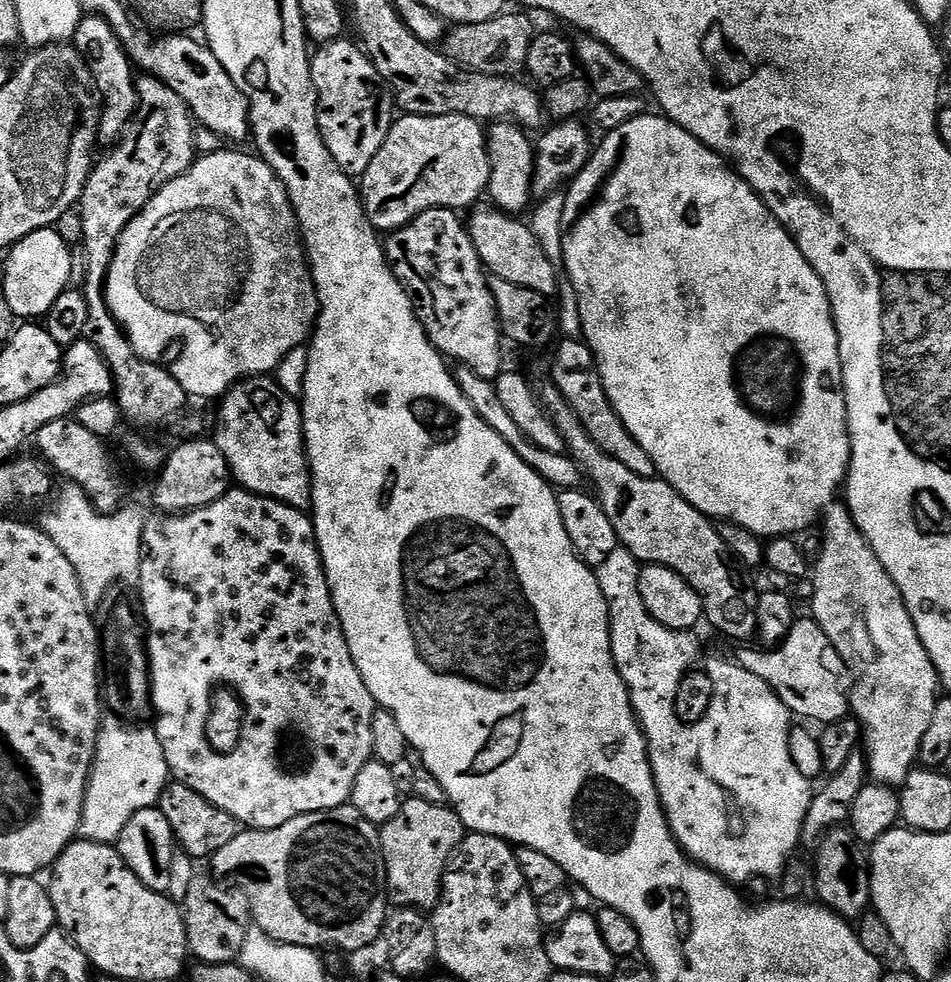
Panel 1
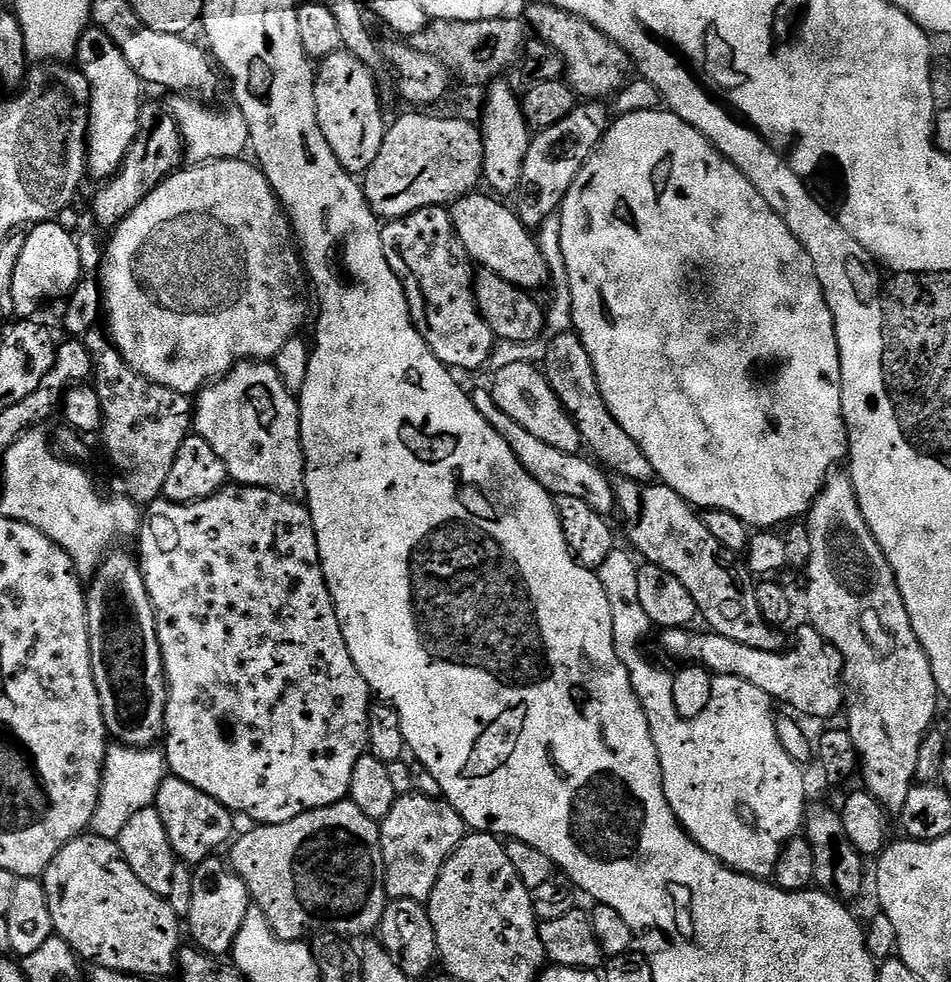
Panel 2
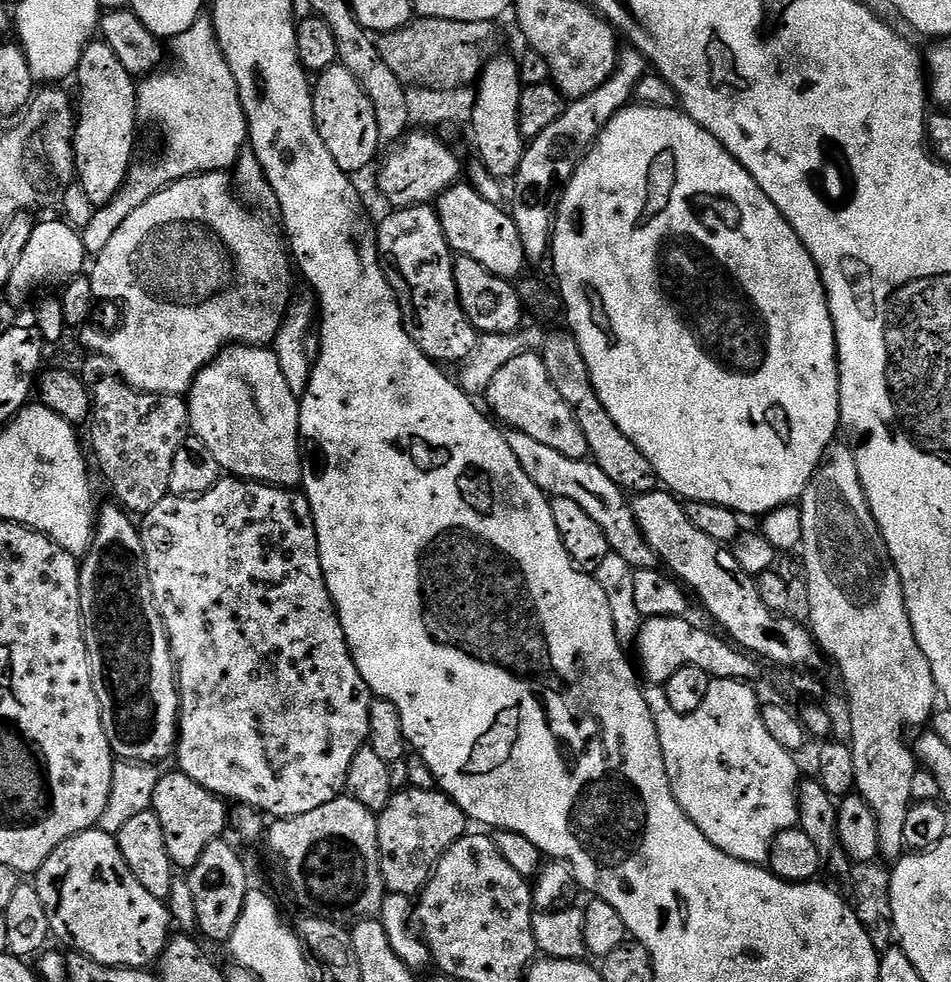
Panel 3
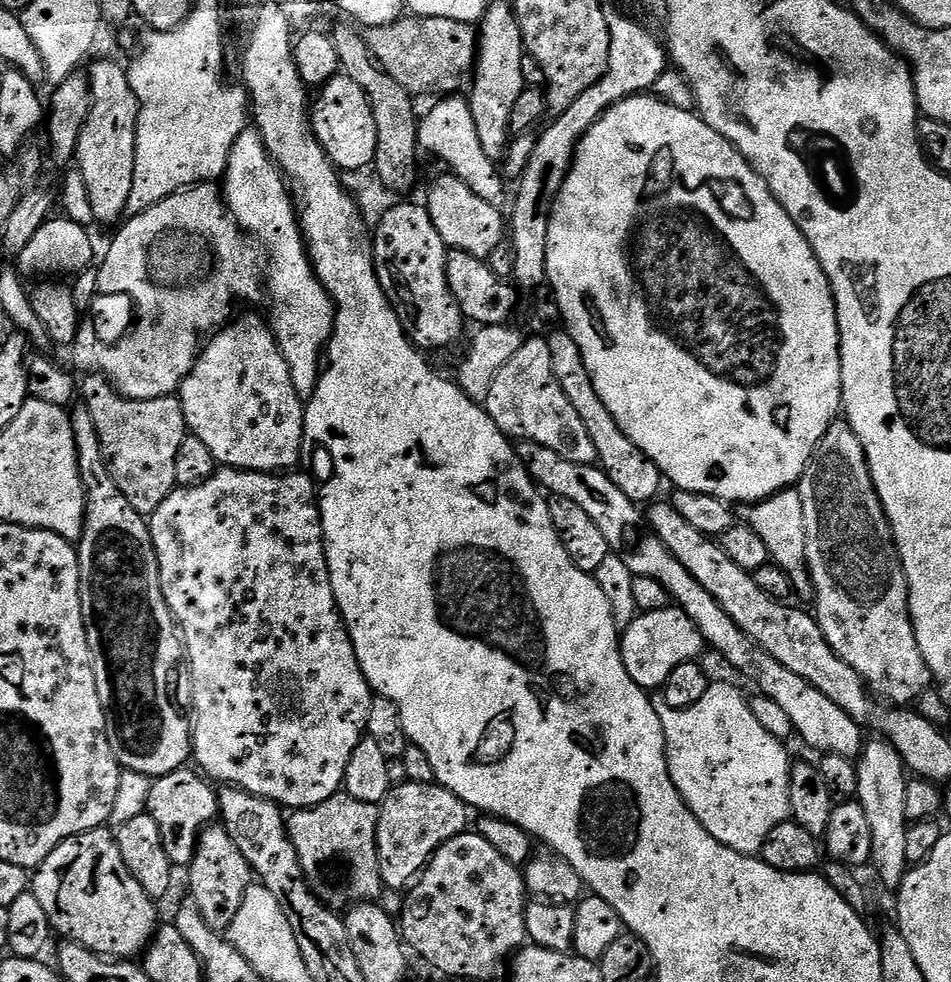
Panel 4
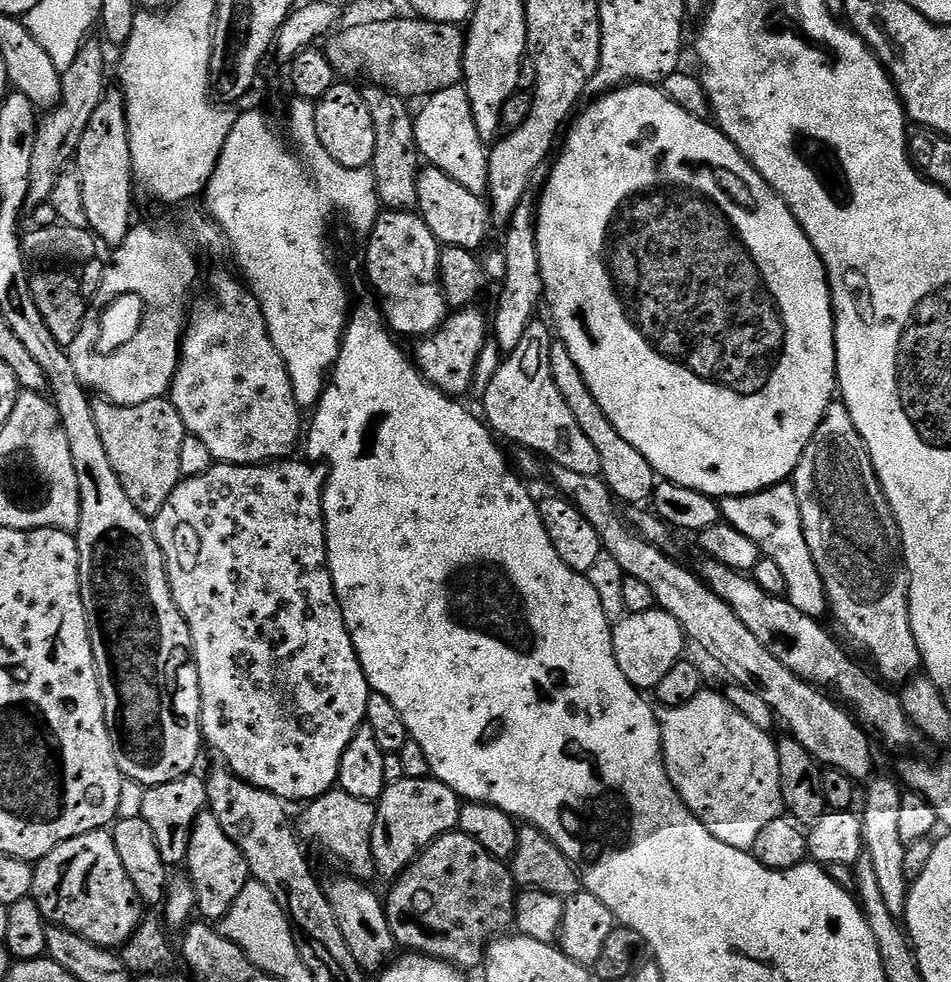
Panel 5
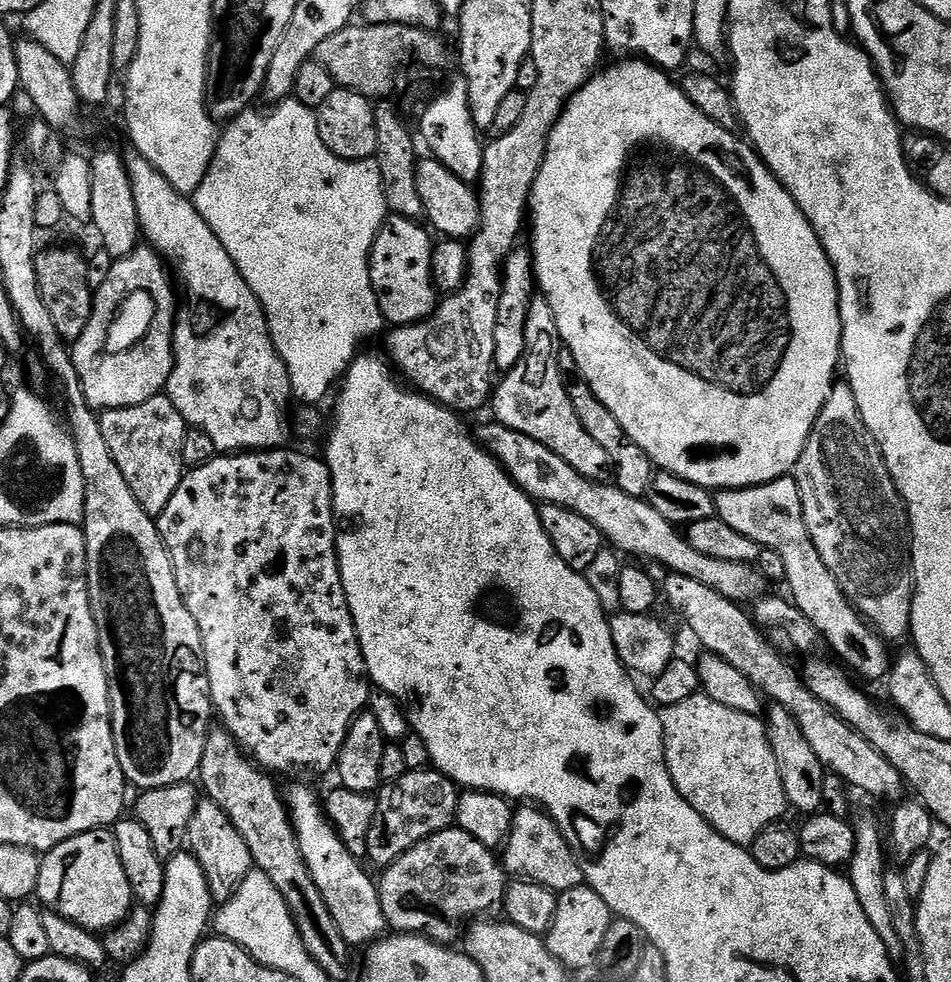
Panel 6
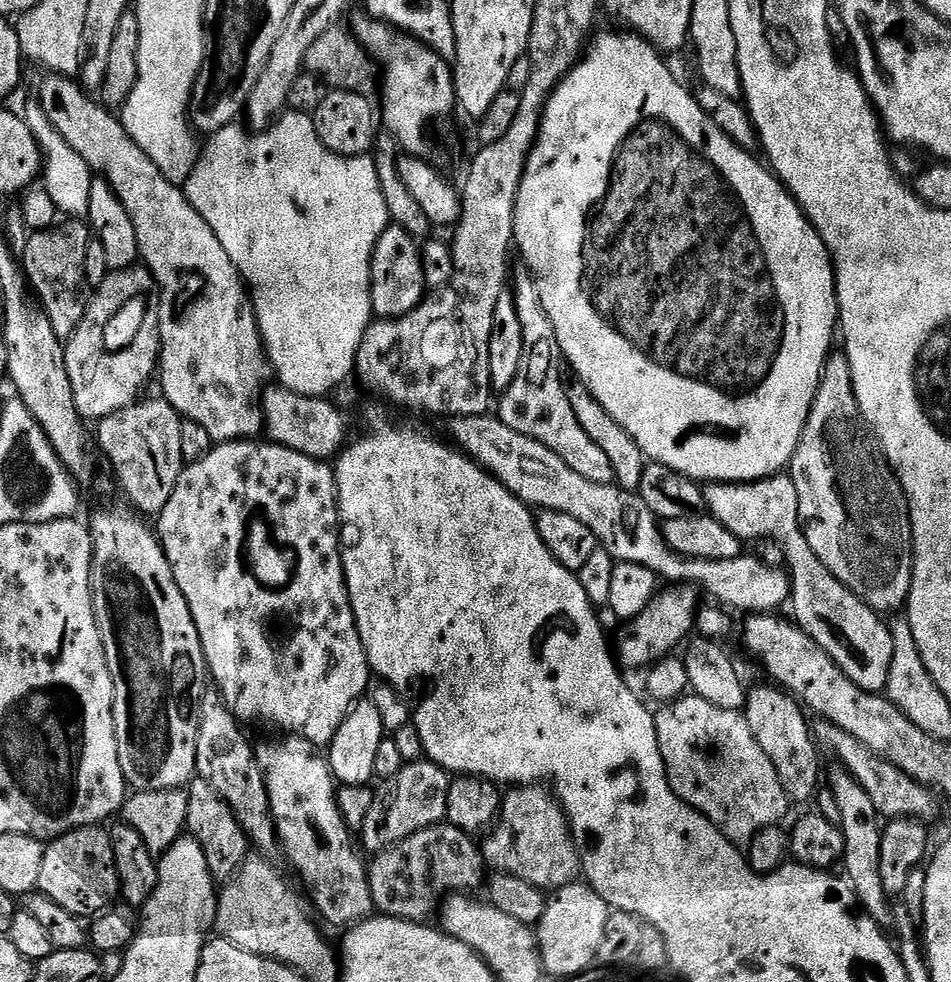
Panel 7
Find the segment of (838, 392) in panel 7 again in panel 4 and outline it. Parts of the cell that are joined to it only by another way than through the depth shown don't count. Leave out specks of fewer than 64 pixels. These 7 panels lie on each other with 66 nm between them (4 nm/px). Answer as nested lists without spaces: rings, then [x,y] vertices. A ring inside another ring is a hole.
[[[836,419],[826,430],[822,442],[818,442],[818,446],[814,450],[814,454],[810,458],[806,470],[802,474],[798,491],[802,498],[802,514],[806,514],[808,575],[812,577],[814,601],[816,600],[814,615],[818,623],[820,623],[820,629],[826,638],[826,642],[830,642],[834,654],[838,654],[838,658],[842,658],[842,662],[846,662],[858,672],[861,678],[864,679],[865,684],[868,685],[869,689],[877,697],[883,698],[893,706],[908,706],[913,702],[919,701],[925,691],[933,687],[932,671],[926,666],[926,658],[922,658],[922,650],[918,650],[918,642],[916,641],[914,626],[912,625],[912,615],[908,613],[908,579],[906,578],[904,567],[900,561],[900,555],[896,549],[896,539],[892,537],[892,527],[888,524],[884,507],[878,498],[878,490],[872,481],[872,475],[868,469],[868,459],[864,453],[862,442],[858,442],[858,438],[854,434],[852,427],[848,425],[847,419]]]

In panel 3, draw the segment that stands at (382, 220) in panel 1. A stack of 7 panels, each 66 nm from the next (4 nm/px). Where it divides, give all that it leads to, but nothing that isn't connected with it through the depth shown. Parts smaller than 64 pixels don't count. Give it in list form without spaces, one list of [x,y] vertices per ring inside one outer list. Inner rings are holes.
[[[412,130],[391,149],[380,172],[380,192],[393,209],[413,208],[415,204],[432,204],[447,188],[461,179],[460,156],[444,140],[428,130]]]

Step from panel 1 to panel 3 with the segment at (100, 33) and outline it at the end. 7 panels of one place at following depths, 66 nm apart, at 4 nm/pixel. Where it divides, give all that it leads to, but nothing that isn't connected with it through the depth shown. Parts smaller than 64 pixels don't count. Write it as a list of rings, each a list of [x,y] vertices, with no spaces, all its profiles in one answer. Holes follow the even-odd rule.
[[[102,38],[93,39],[92,43],[86,46],[80,64],[76,67],[74,80],[75,83],[80,83],[76,137],[72,140],[72,145],[76,150],[76,175],[78,183],[86,190],[86,198],[90,198],[90,202],[99,210],[116,199],[121,186],[126,182],[128,173],[134,167],[132,155],[136,152],[136,116],[138,117],[136,89],[138,84],[128,73],[126,66],[118,62],[114,50],[110,50],[110,46]]]

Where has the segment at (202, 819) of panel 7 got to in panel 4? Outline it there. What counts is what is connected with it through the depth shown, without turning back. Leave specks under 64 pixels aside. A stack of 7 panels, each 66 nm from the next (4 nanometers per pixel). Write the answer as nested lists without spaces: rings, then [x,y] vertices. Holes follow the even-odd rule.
[[[223,826],[205,828],[186,875],[188,888],[192,891],[189,892],[190,899],[196,904],[198,914],[202,914],[202,922],[206,922],[210,930],[227,933],[230,922],[234,922],[242,907],[242,898],[246,898],[246,890],[254,883],[254,873],[246,858],[242,858],[242,850],[238,850]]]

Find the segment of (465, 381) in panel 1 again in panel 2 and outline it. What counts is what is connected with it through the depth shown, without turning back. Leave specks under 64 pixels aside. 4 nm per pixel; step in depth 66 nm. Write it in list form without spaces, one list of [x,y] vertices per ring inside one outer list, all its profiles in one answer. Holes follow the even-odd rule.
[[[487,387],[480,388],[477,392],[473,391],[471,397],[478,414],[482,414],[482,418],[486,418],[490,426],[494,426],[494,430],[506,442],[506,446],[514,450],[526,474],[530,474],[530,478],[534,478],[534,482],[538,482],[538,486],[546,489],[553,498],[558,496],[579,498],[580,501],[587,502],[591,508],[607,517],[611,517],[617,511],[616,489],[613,481],[609,473],[595,459],[584,454],[566,454],[562,450],[554,450],[554,446],[534,438],[534,434],[527,432],[519,422],[514,422],[514,418],[509,418],[498,407],[498,402],[494,402],[492,393]]]

